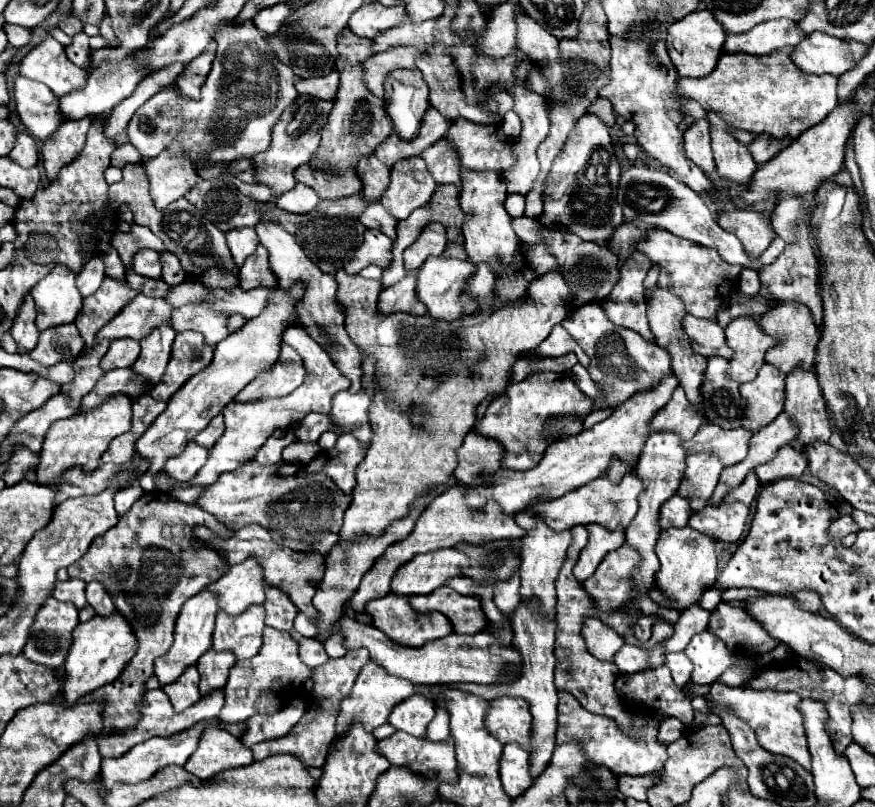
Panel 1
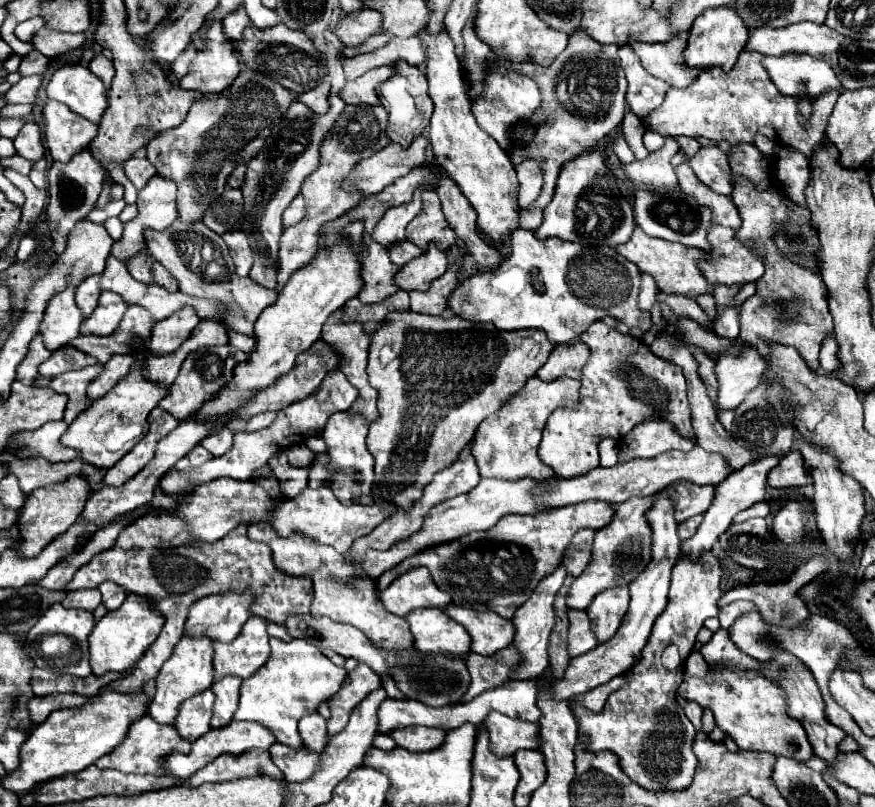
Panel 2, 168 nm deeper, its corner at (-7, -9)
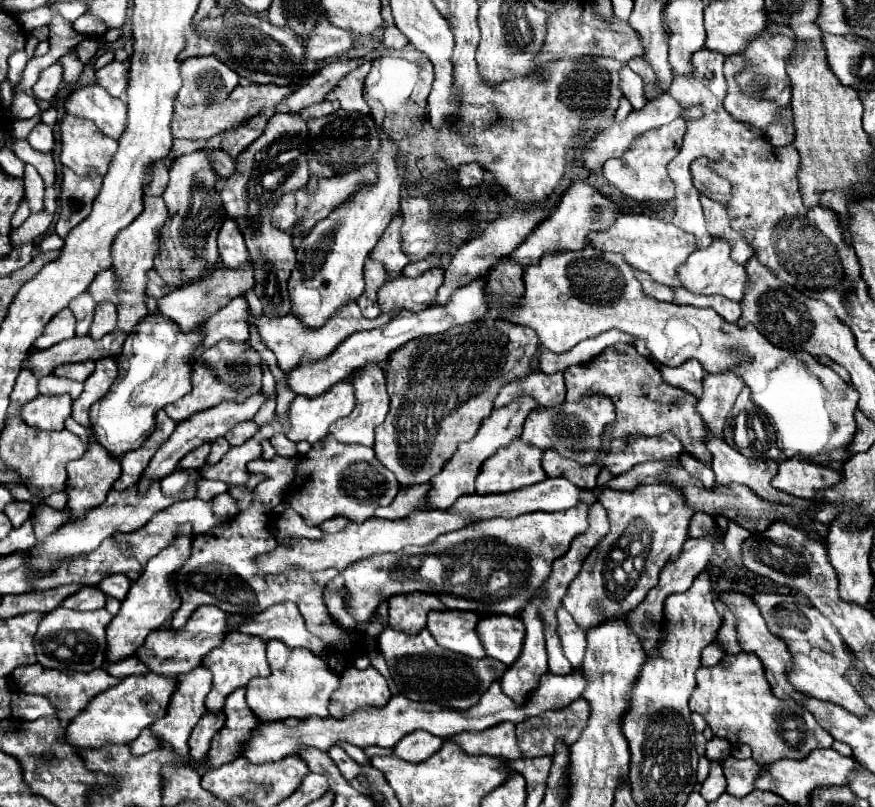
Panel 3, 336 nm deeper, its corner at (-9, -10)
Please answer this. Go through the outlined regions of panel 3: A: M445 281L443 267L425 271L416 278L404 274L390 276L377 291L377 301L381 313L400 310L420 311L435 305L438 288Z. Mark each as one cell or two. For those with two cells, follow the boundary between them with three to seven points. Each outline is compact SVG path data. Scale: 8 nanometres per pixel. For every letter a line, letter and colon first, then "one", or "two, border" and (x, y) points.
A: one

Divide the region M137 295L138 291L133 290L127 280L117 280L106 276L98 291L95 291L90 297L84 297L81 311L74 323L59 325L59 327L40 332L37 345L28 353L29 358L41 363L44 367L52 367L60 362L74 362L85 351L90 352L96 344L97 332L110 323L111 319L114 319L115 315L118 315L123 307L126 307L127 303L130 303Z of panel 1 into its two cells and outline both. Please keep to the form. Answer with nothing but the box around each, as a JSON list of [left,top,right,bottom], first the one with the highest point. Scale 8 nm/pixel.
[[74,276,138,352],[28,323,86,367]]

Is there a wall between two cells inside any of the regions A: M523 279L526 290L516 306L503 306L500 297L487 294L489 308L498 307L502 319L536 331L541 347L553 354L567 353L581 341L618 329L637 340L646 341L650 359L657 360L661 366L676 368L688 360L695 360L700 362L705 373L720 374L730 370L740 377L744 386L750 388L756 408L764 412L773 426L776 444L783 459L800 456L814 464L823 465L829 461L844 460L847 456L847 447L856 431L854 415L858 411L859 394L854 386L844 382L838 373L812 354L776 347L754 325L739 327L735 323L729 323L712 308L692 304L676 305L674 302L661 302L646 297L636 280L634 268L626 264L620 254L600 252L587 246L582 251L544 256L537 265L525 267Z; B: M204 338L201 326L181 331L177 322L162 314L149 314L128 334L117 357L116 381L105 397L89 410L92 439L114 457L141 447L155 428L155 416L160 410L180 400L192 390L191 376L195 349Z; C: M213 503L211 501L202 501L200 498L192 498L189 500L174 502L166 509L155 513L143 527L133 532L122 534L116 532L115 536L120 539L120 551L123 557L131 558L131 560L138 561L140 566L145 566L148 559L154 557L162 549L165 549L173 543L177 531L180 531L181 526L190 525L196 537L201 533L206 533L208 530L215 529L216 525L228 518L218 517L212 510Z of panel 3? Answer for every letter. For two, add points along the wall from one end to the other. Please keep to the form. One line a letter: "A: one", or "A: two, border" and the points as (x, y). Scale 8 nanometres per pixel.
A: one
B: one
C: one

